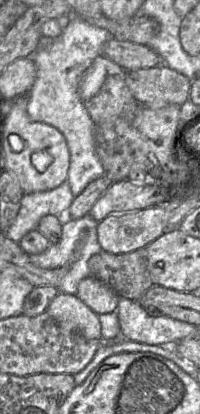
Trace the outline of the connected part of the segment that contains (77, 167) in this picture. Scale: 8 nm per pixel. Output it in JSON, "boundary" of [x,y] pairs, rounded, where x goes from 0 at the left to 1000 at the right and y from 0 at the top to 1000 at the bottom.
{"boundary":[[[365,39],[340,63],[260,111],[180,121],[135,135],[180,157],[180,193],[140,222],[135,273],[155,290],[245,300],[325,331],[350,370],[335,437],[370,476],[445,442],[525,423],[515,396],[475,360],[475,300],[400,232],[400,200],[465,147],[510,130],[520,106],[560,92],[525,70],[465,63]]]}

